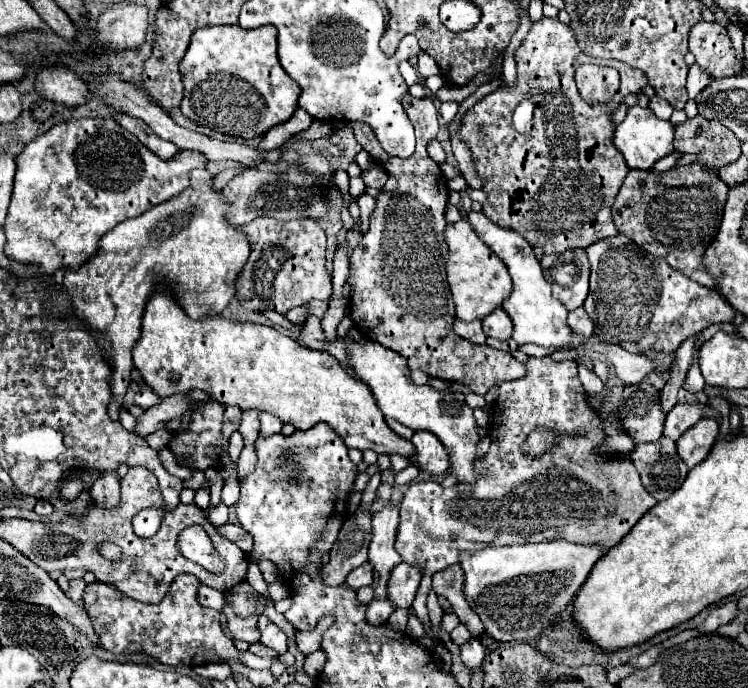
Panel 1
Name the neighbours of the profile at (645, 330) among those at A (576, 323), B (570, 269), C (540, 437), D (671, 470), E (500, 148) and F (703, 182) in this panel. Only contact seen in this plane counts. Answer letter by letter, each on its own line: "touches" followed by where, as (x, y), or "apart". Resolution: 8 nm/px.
A: touches (589, 318)
B: touches (588, 276)
C: apart
D: apart
E: touches (602, 239)
F: touches (664, 261)

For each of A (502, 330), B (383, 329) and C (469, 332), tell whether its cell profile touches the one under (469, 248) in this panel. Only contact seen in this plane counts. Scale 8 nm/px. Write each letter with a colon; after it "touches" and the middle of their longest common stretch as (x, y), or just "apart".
A: touches (490, 312)
B: touches (445, 272)
C: touches (467, 321)

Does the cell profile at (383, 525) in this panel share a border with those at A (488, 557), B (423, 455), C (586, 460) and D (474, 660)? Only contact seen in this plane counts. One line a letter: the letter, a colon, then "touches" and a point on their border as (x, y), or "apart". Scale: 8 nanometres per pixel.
A: apart
B: apart
C: touches (395, 537)
D: apart

